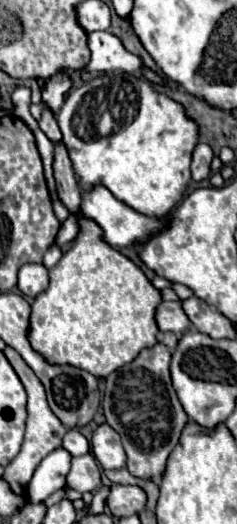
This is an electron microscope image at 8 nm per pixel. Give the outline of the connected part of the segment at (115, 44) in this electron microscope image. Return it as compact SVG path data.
M108 30L88 34L88 48L92 52L92 58L86 66L86 70L92 74L124 70L124 72L132 72L132 74L142 74L144 78L148 78L154 84L160 84L160 86L166 84L164 76L160 76L152 68L144 66L140 56L128 52L124 48L124 44Z

